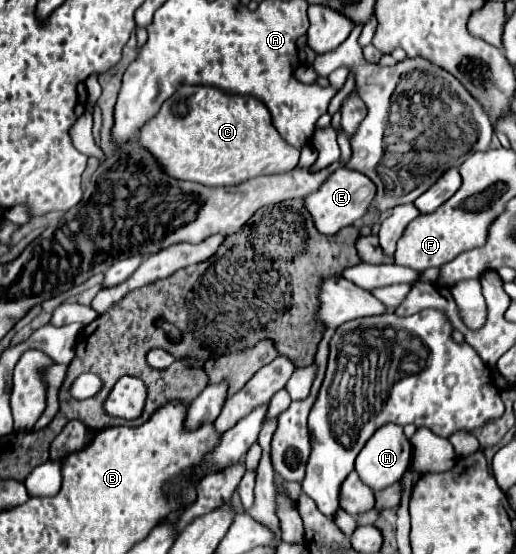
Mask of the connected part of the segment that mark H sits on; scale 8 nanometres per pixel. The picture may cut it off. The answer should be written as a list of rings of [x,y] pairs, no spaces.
[[[388,423],[386,427],[380,427],[364,445],[364,449],[356,457],[354,469],[362,479],[362,483],[366,483],[372,491],[382,491],[404,477],[404,473],[410,467],[410,459],[412,459],[412,445],[406,439],[402,427]]]

